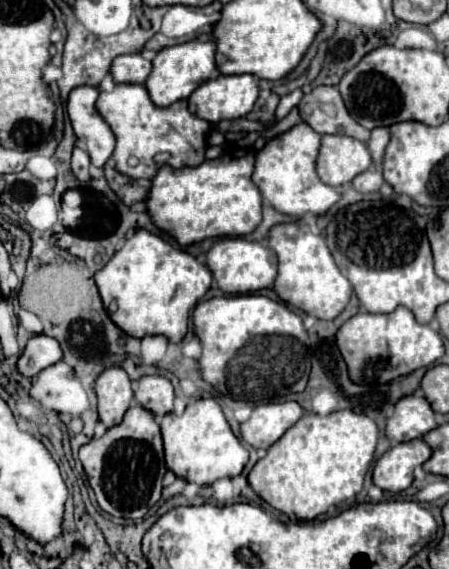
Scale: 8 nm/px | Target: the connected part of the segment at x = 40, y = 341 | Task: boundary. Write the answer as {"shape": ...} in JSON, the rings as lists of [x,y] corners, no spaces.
{"shape":[[[44,333],[32,335],[26,343],[24,353],[18,359],[18,371],[24,377],[34,377],[42,369],[58,363],[62,359],[62,347],[54,337],[48,337]]]}

